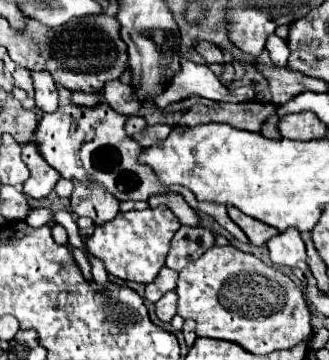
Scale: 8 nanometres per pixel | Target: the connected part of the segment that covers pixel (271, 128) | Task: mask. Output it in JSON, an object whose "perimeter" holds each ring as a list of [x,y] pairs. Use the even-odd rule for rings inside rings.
{"perimeter":[[[273,115],[273,117],[269,117],[265,123],[263,123],[263,129],[261,129],[261,135],[265,135],[267,139],[281,139],[281,133],[279,133],[279,129],[277,129],[277,123],[279,123],[279,117],[277,115]]]}

